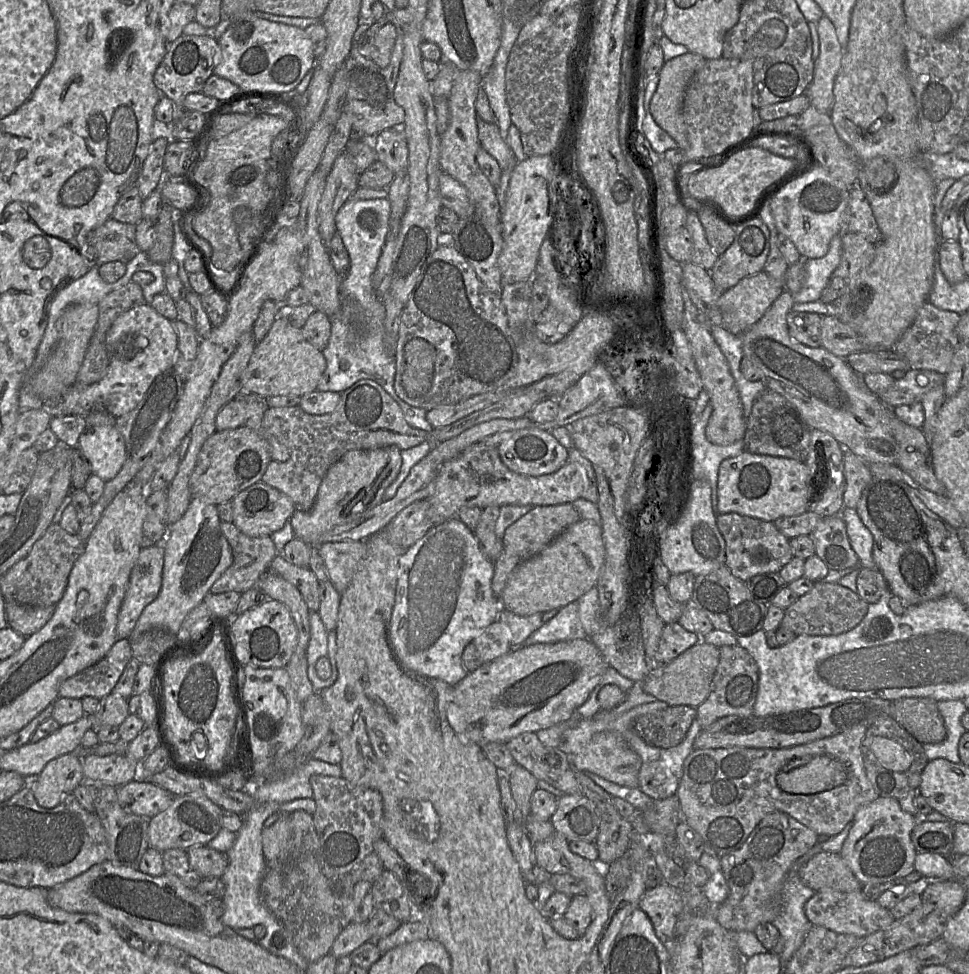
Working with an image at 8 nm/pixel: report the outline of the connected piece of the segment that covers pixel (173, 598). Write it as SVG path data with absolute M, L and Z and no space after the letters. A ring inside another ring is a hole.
M192 497L183 517L167 525L162 584L157 598L145 607L134 632L164 629L177 634L186 616L201 604L213 584L232 565L232 549L221 531L217 506Z

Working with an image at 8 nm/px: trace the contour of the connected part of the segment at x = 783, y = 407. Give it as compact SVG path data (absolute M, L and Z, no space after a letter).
M766 388L755 400L751 413L746 419L744 449L751 454L805 462L810 447L810 430L792 404L780 394Z

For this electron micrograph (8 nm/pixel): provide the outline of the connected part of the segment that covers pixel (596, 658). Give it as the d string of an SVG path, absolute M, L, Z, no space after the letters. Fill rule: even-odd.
M587 637L511 649L469 672L454 686L452 701L447 706L449 724L460 737L465 737L480 747L489 742L505 744L525 732L536 733L572 718L609 667L599 649Z

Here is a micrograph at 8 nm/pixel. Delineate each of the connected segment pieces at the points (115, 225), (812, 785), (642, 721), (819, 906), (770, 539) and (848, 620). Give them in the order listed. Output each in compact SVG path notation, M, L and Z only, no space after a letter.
M113 217L91 230L87 241L96 252L97 266L113 261L127 264L140 251L136 243L136 225Z
M827 755L796 759L782 770L777 774L776 782L790 794L816 794L840 786L847 780L844 763Z
M668 706L638 717L634 723L634 732L648 745L671 748L684 740L696 717L694 707Z
M820 889L805 903L806 917L813 925L824 927L828 930L851 934L860 939L888 928L895 920L889 910L882 907L877 900L869 900L862 890L841 892L833 889Z
M737 513L718 514L717 527L725 540L725 566L738 579L745 581L758 574L779 573L794 557L789 539L775 526Z
M815 582L813 588L784 610L780 628L796 635L832 636L856 628L865 618L869 604L856 592L838 583Z

